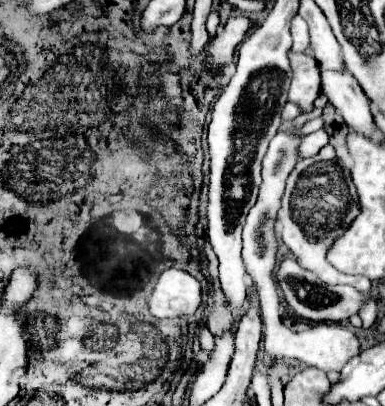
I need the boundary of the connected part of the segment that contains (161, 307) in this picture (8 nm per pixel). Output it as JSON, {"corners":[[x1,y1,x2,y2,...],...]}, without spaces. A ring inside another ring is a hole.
{"corners":[[168,268,160,274,158,284,148,296,146,304,156,318,192,316,200,306,202,286,184,270]]}

